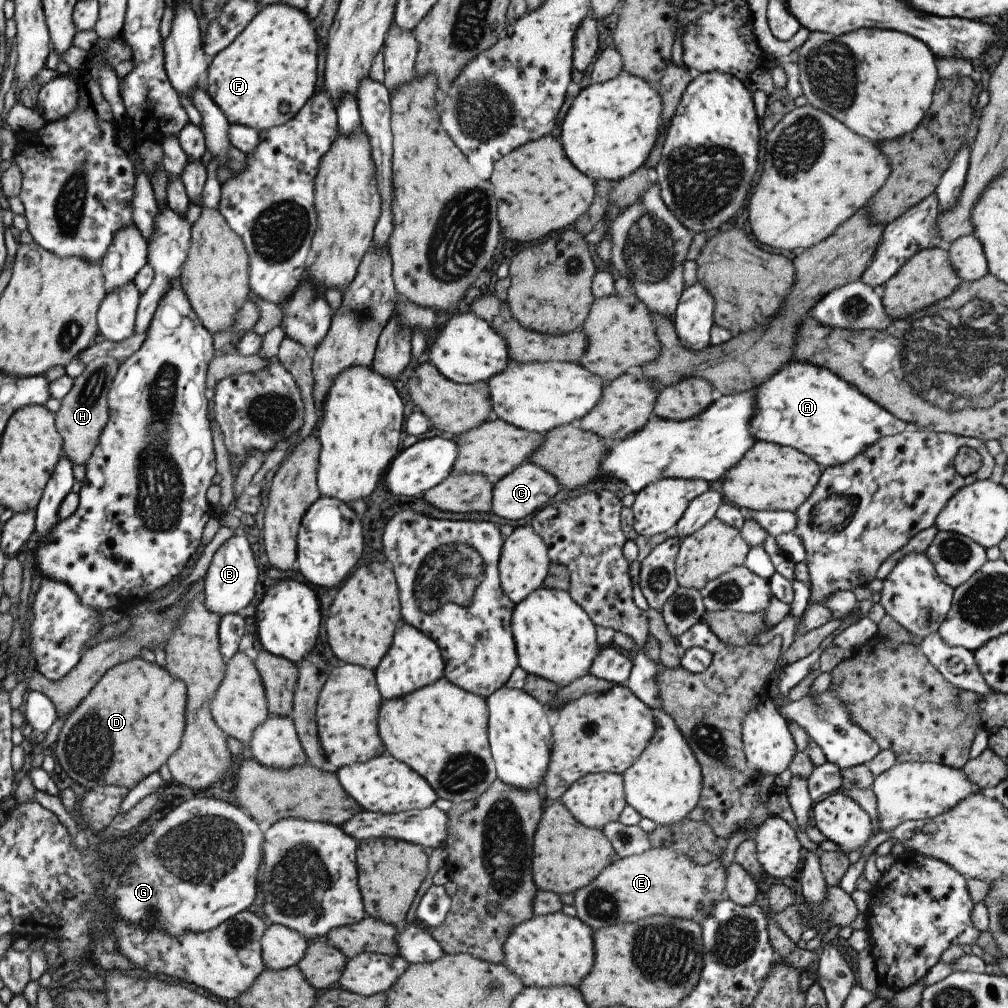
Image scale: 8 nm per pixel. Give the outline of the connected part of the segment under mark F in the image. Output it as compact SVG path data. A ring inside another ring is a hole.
M271 4L249 20L249 24L223 50L215 54L206 70L203 86L211 101L223 112L228 125L237 124L259 132L291 120L315 90L317 42L315 23L304 11L287 4Z

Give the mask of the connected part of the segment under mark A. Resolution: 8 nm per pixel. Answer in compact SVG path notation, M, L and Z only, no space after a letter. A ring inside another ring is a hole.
M788 361L752 392L755 412L749 426L751 436L793 448L809 456L821 469L843 464L875 444L875 440L895 435L908 426L857 388L809 362Z

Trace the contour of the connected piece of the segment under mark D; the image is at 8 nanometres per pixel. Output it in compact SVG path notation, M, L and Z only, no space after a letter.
M131 658L109 668L79 705L67 716L50 751L56 766L85 791L93 786L123 786L131 790L143 778L157 772L167 756L177 750L181 732L185 728L186 687L181 680L169 676L161 666Z

